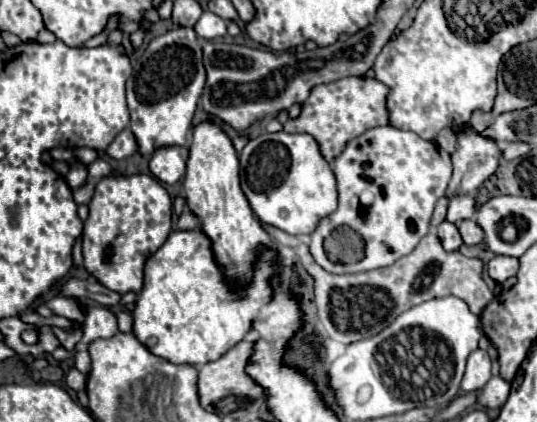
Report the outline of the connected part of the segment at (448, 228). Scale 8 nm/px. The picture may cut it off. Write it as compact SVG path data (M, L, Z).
M444 220L440 226L438 226L438 238L444 246L444 250L452 252L452 250L458 250L462 246L462 238L460 238L460 232L456 228L456 224Z

